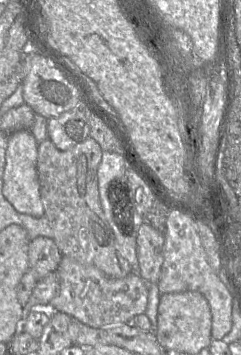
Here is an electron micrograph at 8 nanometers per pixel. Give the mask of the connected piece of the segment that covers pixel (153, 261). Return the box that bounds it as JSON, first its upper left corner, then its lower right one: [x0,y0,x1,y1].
[137,222,164,284]

